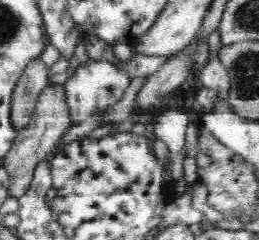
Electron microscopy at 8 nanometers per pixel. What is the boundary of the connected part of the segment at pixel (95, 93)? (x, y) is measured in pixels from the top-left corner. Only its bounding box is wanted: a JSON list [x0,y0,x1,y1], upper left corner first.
[62,58,130,124]

